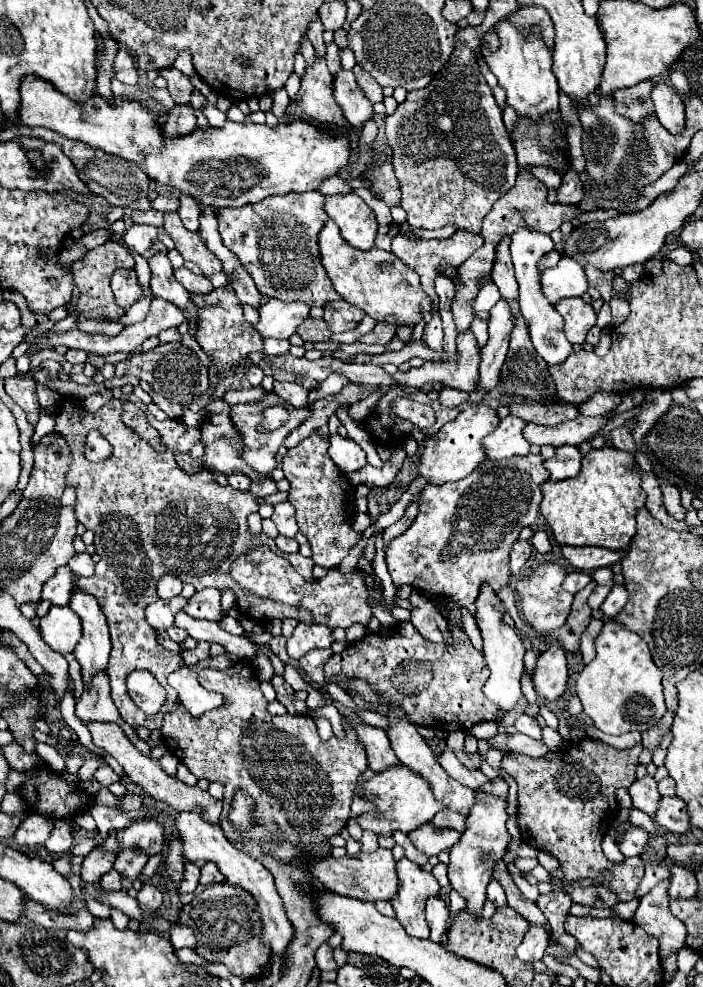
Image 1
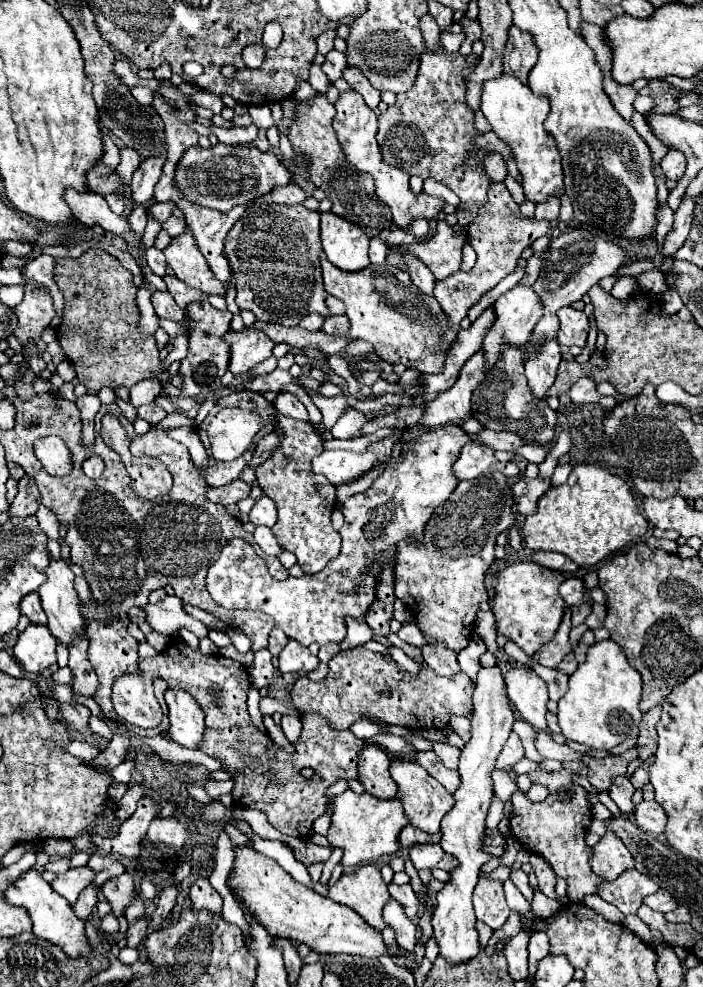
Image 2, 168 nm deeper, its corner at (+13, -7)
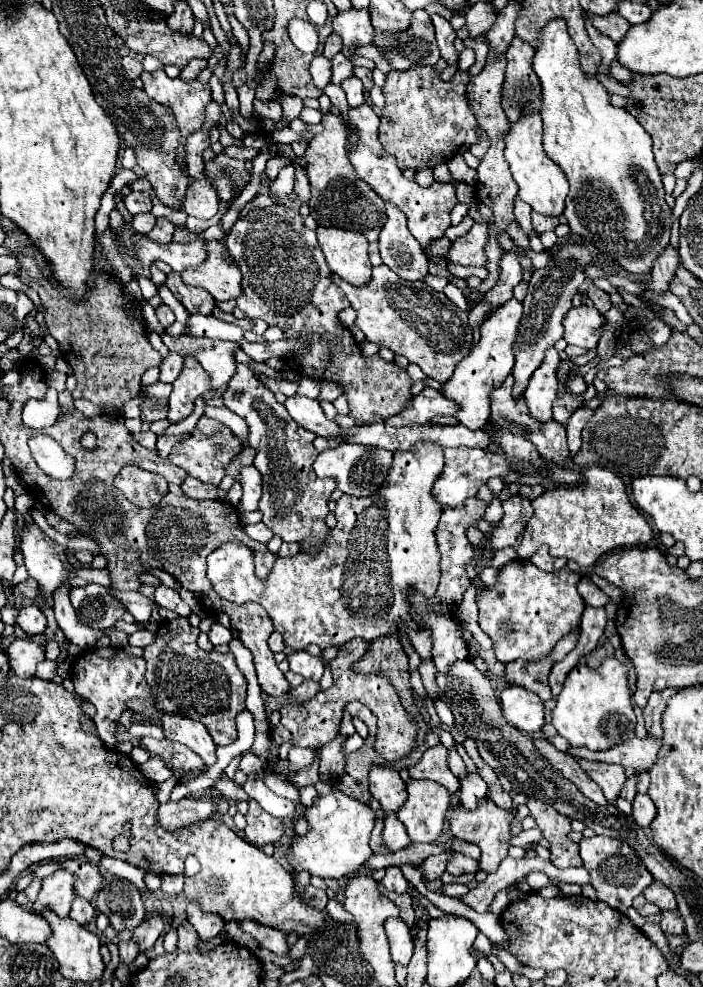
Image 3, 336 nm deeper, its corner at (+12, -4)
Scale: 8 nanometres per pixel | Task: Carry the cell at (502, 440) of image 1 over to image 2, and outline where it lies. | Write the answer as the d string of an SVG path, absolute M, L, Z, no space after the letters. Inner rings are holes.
M471 440L461 448L459 460L455 462L455 476L459 480L491 476L495 471L510 478L519 473L519 468L511 461L506 463L497 461L493 448L485 448L483 444L477 444L477 440Z

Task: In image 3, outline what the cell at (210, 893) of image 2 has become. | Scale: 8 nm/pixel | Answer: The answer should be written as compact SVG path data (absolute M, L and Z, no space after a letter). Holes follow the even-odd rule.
M188 903L188 923L198 931L200 939L210 941L222 933L224 921L214 913L204 913L196 903Z

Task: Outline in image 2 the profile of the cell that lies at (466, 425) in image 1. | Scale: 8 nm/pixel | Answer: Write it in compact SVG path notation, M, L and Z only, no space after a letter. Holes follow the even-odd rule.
M459 424L431 428L407 442L399 458L393 458L385 466L385 472L367 492L355 494L343 504L341 512L345 524L339 532L343 538L341 554L317 574L307 574L303 578L289 576L279 582L269 574L267 564L249 542L243 538L229 540L219 560L207 572L211 598L229 610L259 610L273 616L277 628L305 646L313 642L319 646L343 642L347 634L345 618L365 616L375 598L373 586L381 566L387 558L395 558L395 544L407 536L421 540L433 510L455 490L459 480L453 476L453 464L467 442L469 434Z

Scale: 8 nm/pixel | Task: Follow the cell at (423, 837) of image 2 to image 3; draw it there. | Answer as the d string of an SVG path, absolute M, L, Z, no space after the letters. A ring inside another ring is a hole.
M396 815L386 817L384 821L384 831L382 831L382 839L384 839L384 847L390 851L398 851L402 847L406 847L410 843L410 837L404 829L404 825L398 821Z

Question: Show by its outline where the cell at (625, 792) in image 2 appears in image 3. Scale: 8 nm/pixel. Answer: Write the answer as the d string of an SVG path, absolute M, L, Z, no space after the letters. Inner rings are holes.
M576 759L576 761L580 761L580 765L588 773L588 777L592 777L600 785L600 789L608 801L618 799L618 793L626 781L622 767L610 765L610 763L600 763L600 761L588 761L588 759Z

